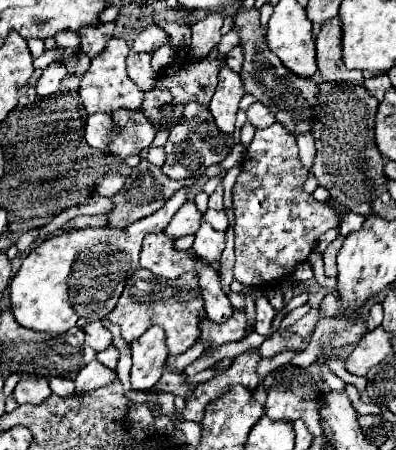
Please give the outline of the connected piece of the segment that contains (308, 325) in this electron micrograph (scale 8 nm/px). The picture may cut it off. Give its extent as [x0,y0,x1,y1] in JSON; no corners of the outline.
[285,308,321,339]

